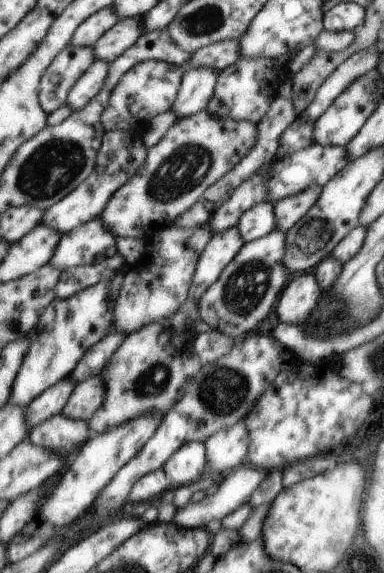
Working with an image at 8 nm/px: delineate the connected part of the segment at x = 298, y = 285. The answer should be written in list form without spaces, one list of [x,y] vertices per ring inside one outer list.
[[[312,271],[300,272],[291,279],[283,288],[275,305],[275,313],[279,323],[288,325],[291,329],[294,325],[301,325],[309,313],[317,304],[321,289],[313,277]]]

